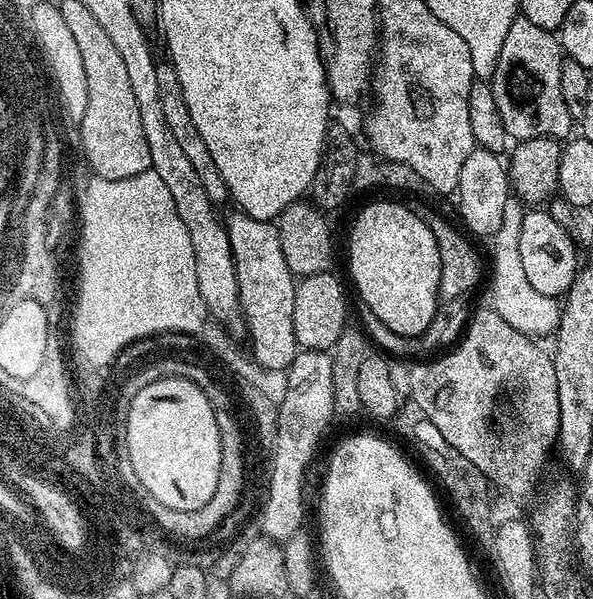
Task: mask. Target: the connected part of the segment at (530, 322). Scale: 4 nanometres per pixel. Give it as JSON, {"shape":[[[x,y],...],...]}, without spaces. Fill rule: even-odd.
{"shape":[[[514,195],[509,197],[506,208],[503,209],[502,224],[489,239],[493,269],[489,279],[495,282],[494,302],[512,328],[519,329],[530,337],[541,337],[537,335],[547,334],[550,336],[556,332],[561,320],[561,306],[557,299],[536,292],[524,274],[523,261],[519,258],[519,234],[526,210],[526,206],[520,199]]]}

